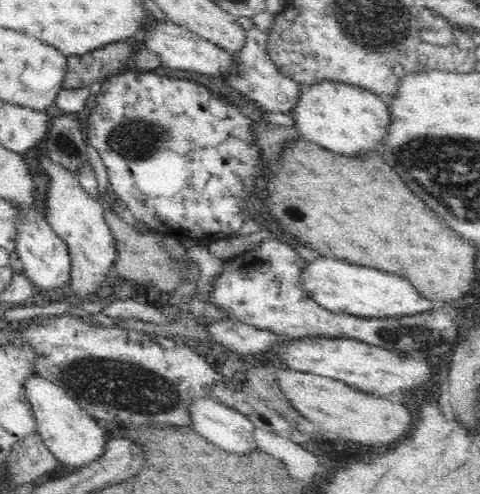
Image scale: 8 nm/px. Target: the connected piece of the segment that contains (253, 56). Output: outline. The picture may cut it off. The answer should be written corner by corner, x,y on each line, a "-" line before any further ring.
255,27
247,30
244,47
241,52
233,54
238,73
230,76
229,85
237,92
241,92
243,96
247,96
249,100
253,100
257,106
265,111
287,114
299,100
301,84
281,73
269,58
266,53
267,37
263,31

